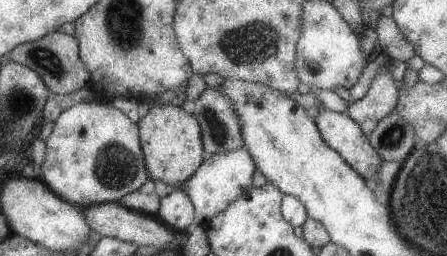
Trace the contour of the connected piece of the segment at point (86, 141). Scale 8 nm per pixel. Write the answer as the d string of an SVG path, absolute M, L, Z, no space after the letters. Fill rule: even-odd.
M98 101L81 102L61 112L54 122L53 132L46 141L46 146L46 160L40 167L39 180L57 196L79 207L115 203L150 179L141 148L138 123L108 104L100 104Z

